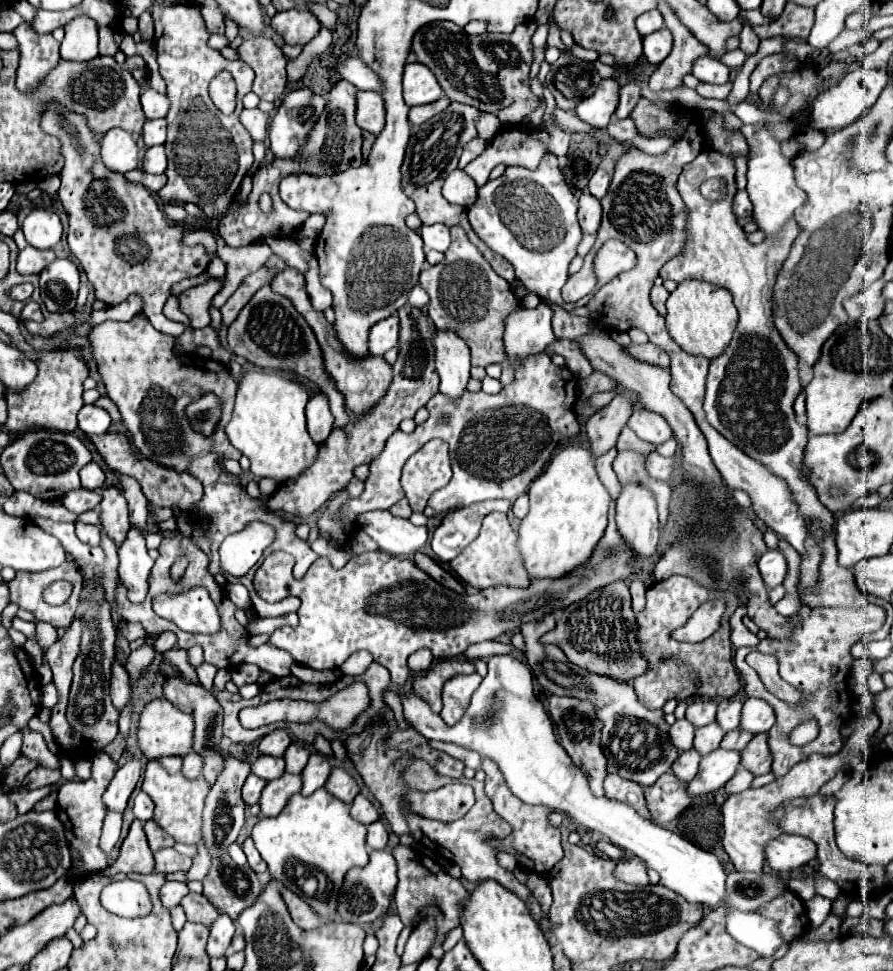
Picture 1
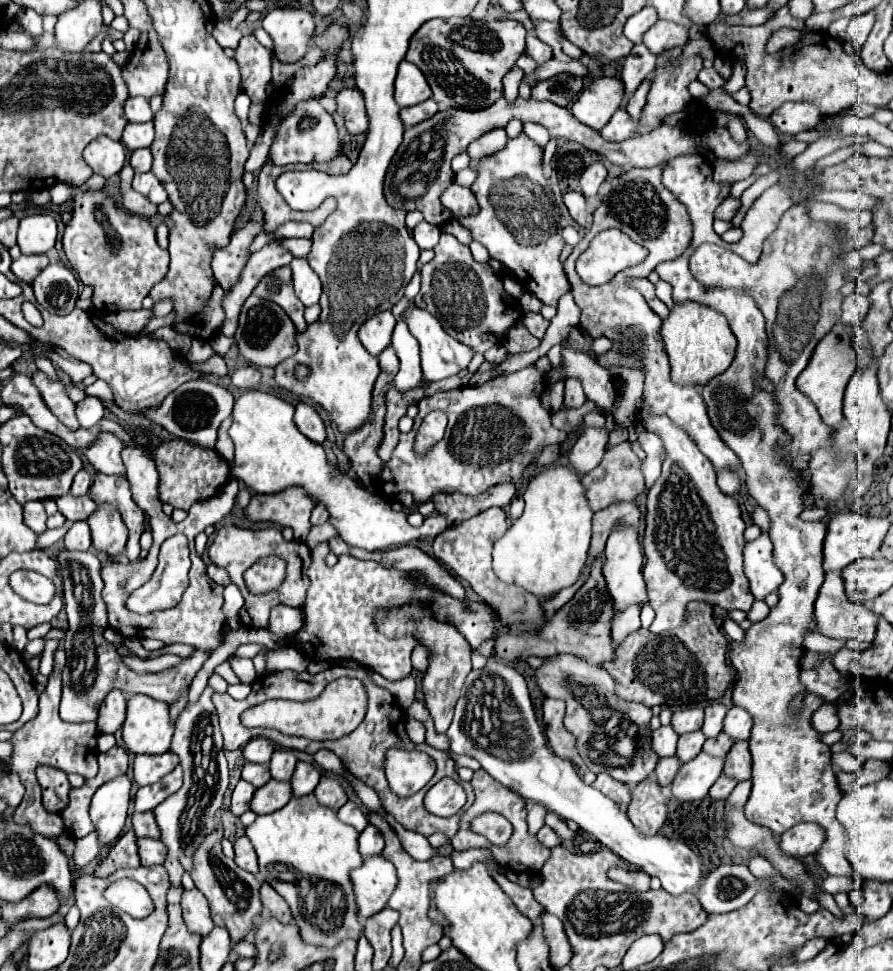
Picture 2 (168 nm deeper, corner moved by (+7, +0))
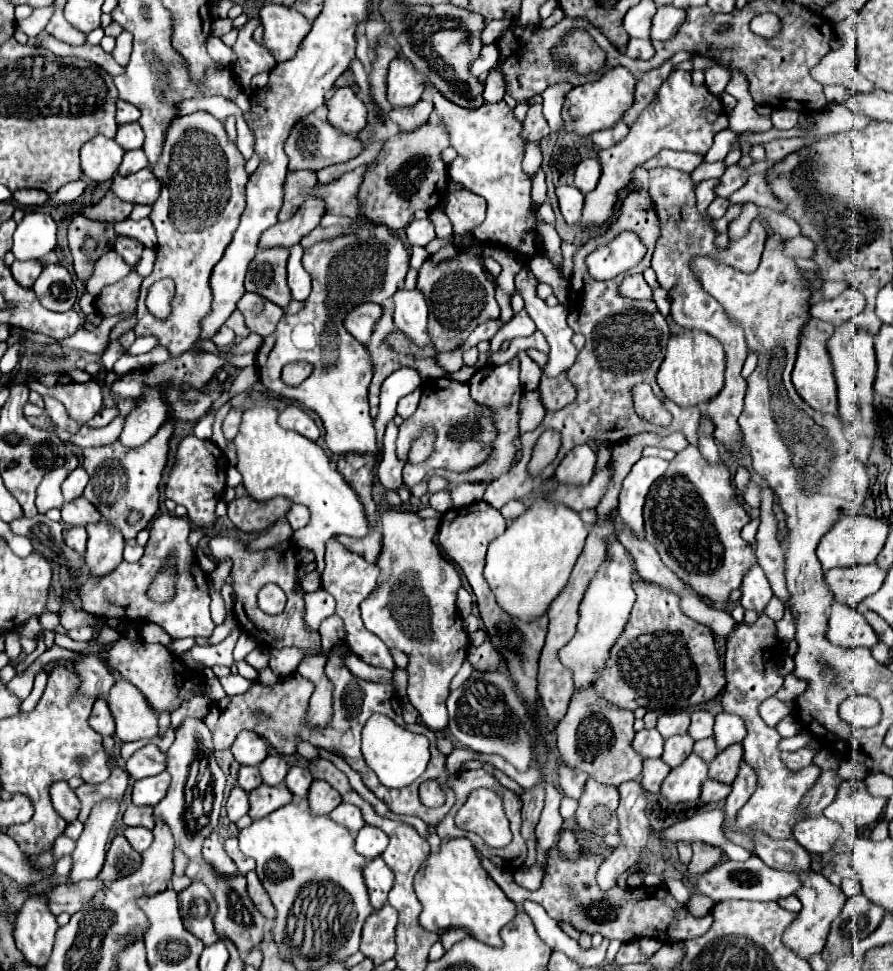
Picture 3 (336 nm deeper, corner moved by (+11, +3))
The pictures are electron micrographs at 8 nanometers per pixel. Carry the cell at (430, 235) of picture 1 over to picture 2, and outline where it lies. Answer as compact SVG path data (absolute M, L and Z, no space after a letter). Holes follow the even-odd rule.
M420 222L420 224L414 228L414 232L412 232L416 244L418 244L422 250L434 248L434 246L438 244L438 240L440 240L440 234L442 234L442 230L436 228L434 224L428 224L428 222Z

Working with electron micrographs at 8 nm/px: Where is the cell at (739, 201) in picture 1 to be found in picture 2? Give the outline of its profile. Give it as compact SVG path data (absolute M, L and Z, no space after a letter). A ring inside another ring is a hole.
M728 196L728 198L716 208L716 218L722 218L722 220L728 220L728 222L730 222L730 220L736 216L736 212L738 212L740 206L742 206L740 198Z

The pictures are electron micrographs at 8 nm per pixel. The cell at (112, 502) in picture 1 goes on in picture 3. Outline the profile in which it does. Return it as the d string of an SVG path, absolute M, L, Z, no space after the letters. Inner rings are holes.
M106 521L88 525L88 549L84 553L84 563L94 577L104 577L112 573L122 563L124 537L118 529L112 529Z

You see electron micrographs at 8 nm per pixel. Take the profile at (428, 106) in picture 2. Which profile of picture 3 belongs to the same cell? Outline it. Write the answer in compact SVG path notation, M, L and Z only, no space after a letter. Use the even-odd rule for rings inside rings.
M420 99L416 105L412 107L400 107L400 109L392 109L388 113L388 117L402 129L402 131L414 131L420 125L424 125L428 121L432 113L432 101Z

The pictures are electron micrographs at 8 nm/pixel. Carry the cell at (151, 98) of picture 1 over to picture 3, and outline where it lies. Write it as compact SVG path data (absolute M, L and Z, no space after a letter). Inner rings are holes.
M118 101L116 105L118 105L118 113L116 113L116 123L118 125L138 121L138 117L140 117L138 107L134 107L132 103L126 103L126 101Z

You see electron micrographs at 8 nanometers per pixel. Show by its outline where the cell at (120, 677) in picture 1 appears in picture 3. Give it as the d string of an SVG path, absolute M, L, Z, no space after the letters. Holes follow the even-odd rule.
M100 697L94 707L92 707L92 713L88 717L88 725L100 733L102 737L106 735L114 735L114 721L112 721L112 713L108 709L108 703L104 697Z

